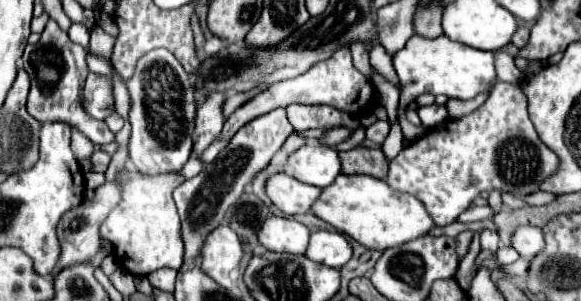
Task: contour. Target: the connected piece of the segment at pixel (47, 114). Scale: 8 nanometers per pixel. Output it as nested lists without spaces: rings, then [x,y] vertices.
[[[54,18],[48,20],[40,42],[38,42],[38,56],[34,62],[28,62],[26,66],[28,76],[32,80],[32,88],[28,94],[28,112],[38,120],[38,122],[52,122],[52,120],[62,120],[68,122],[70,126],[76,126],[80,132],[84,132],[96,146],[110,144],[114,142],[114,134],[108,130],[104,122],[92,120],[84,108],[82,108],[82,88],[84,80],[88,76],[86,68],[86,48],[70,42],[68,34],[60,30]]]

